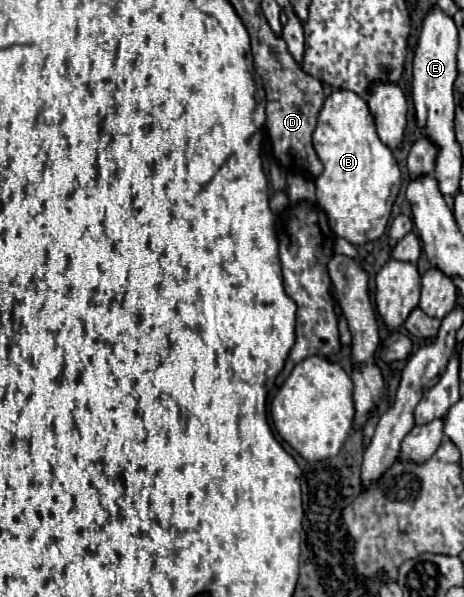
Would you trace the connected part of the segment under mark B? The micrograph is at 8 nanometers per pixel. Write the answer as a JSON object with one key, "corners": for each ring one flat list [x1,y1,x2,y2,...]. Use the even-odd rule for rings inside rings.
{"corners":[[350,90,332,92,318,114,314,150,324,166,316,178,316,202,324,208,332,232,354,246,380,238,400,192,402,172,390,148,378,138,366,100]]}

